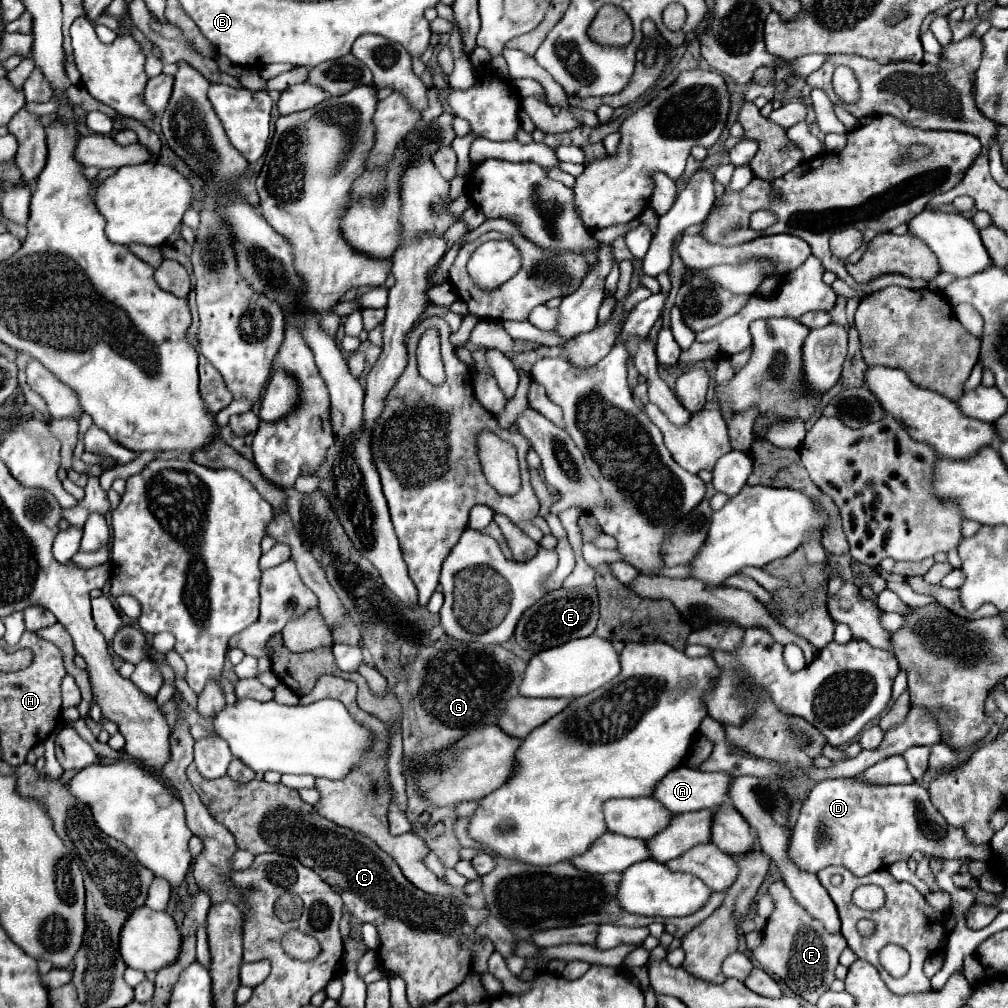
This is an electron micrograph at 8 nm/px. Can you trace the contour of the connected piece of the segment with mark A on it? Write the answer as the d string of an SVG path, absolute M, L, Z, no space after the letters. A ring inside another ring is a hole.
M680 766L666 774L654 788L652 798L658 800L668 812L672 814L682 814L682 812L694 812L694 810L704 810L704 808L716 808L728 800L726 790L728 790L728 780L732 776L726 772L700 772L688 766Z

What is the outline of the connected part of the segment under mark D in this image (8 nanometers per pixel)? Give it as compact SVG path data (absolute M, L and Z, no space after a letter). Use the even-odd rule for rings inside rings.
M836 778L818 782L800 808L798 822L792 830L788 856L806 872L818 872L826 866L844 866L856 876L888 868L896 860L908 860L914 850L928 856L992 858L990 844L968 844L960 828L952 828L932 806L928 790L920 784L898 784L872 788L852 778Z

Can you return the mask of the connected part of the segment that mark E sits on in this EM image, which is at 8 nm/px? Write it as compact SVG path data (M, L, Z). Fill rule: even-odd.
M594 586L560 590L554 594L546 594L544 598L540 598L540 602L536 602L532 608L524 612L524 616L516 626L514 638L524 650L536 654L546 648L560 646L568 640L590 636L596 630L596 622L598 622L598 596Z

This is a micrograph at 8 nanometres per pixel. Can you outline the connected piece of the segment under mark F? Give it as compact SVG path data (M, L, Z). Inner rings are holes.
M782 880L770 884L768 894L774 898L776 908L768 918L762 942L752 950L752 956L770 976L784 980L796 996L816 1004L816 1000L834 982L834 968L838 966L838 956L842 952L842 936L828 934L818 920L810 918L808 912L792 898L788 886Z

